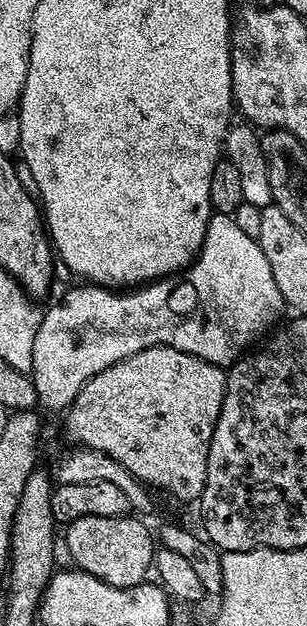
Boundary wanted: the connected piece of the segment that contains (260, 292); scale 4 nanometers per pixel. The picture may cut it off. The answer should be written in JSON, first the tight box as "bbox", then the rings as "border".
{"bbox":[31,214,283,411],"border":[[[214,214],[210,218],[199,258],[190,263],[180,277],[149,281],[140,289],[129,289],[124,293],[100,285],[84,286],[67,292],[61,303],[55,304],[49,312],[46,310],[35,333],[31,378],[40,406],[50,407],[53,411],[68,408],[85,382],[95,377],[98,371],[114,367],[119,361],[148,347],[174,347],[228,369],[241,358],[248,348],[245,346],[256,335],[264,336],[278,322],[277,314],[283,311],[281,294],[275,285],[275,277],[271,277],[271,265],[267,265],[260,243],[247,237],[247,233],[235,225],[231,215]]]}

